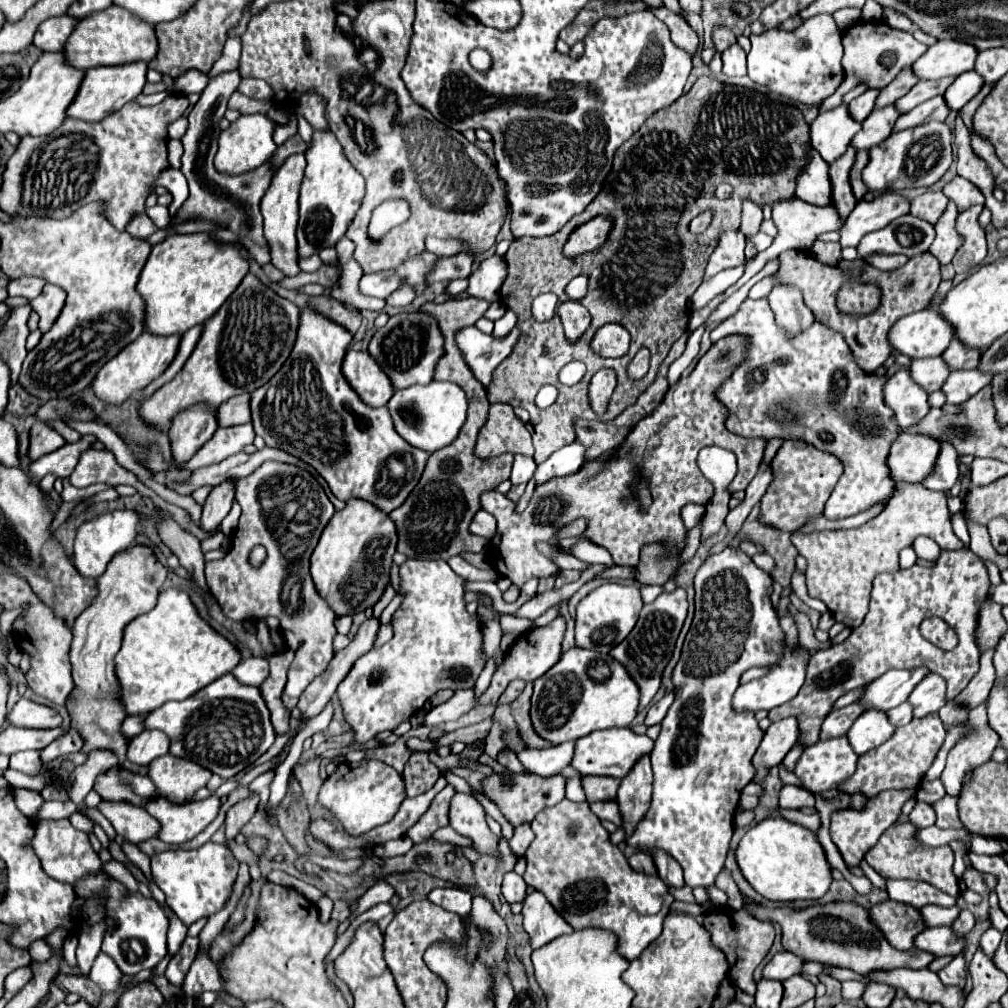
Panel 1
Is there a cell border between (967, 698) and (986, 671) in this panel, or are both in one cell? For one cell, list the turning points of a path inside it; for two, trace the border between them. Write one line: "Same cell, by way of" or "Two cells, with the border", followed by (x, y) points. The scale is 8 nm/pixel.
Same cell, by way of (978, 688)

